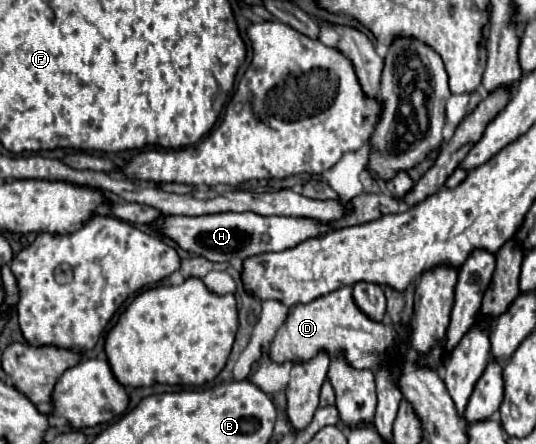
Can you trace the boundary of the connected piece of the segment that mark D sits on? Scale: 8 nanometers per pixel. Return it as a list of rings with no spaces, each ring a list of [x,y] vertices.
[[[344,286],[308,304],[296,304],[270,346],[270,358],[278,364],[302,362],[314,358],[320,350],[328,354],[338,354],[342,350],[354,368],[372,368],[380,366],[384,354],[392,348],[396,348],[396,330],[366,318],[366,314],[354,306],[352,286]]]

